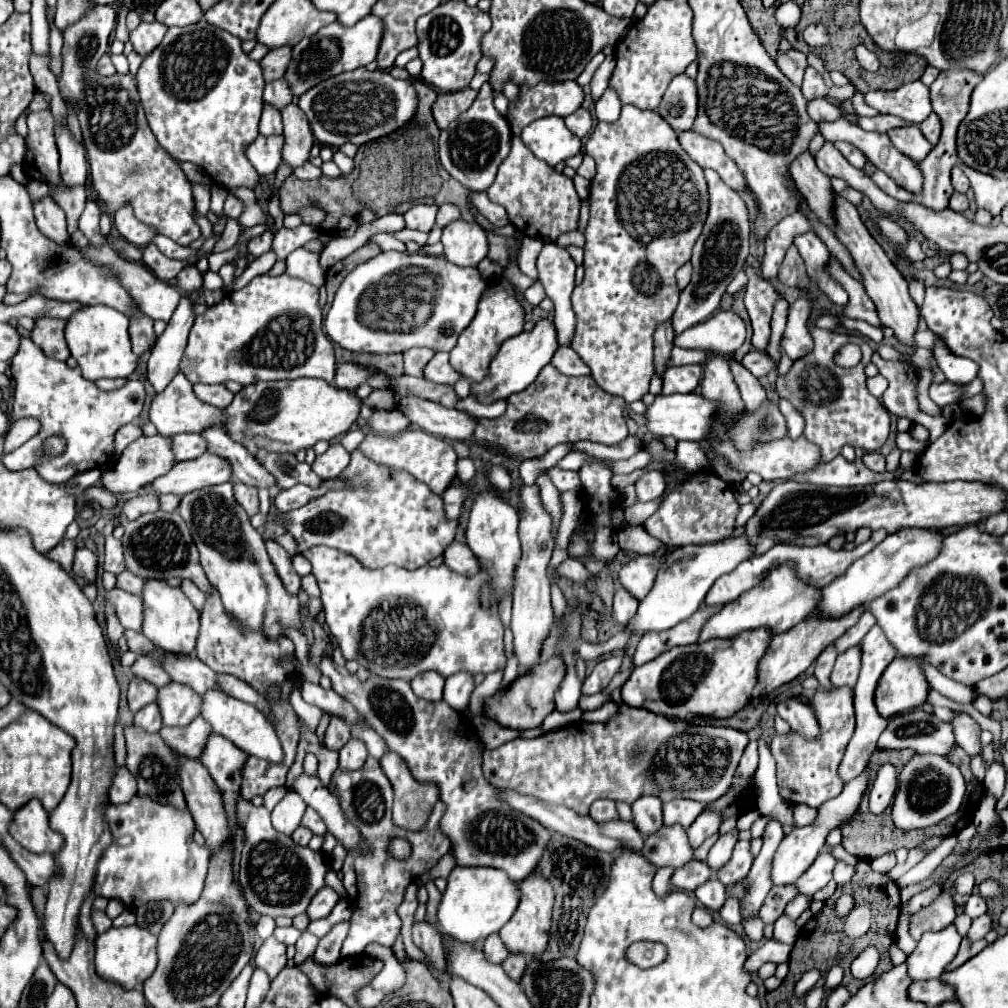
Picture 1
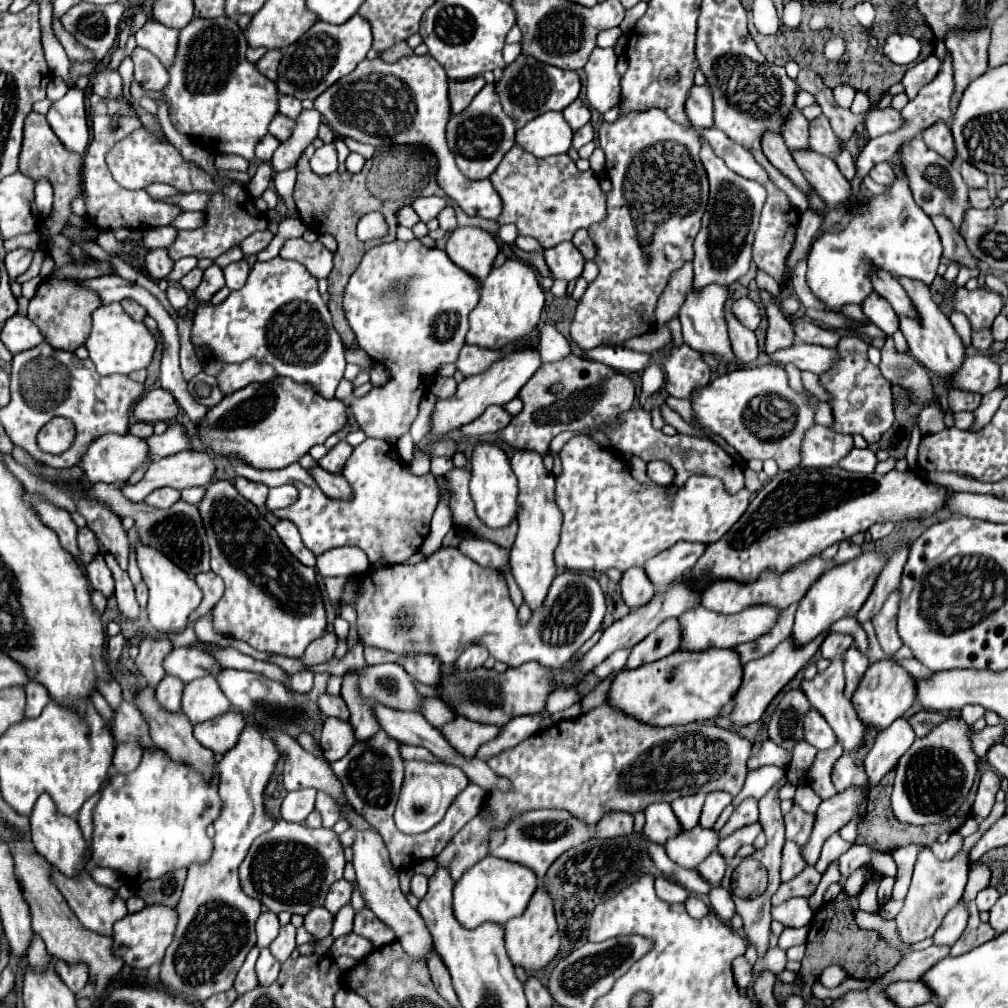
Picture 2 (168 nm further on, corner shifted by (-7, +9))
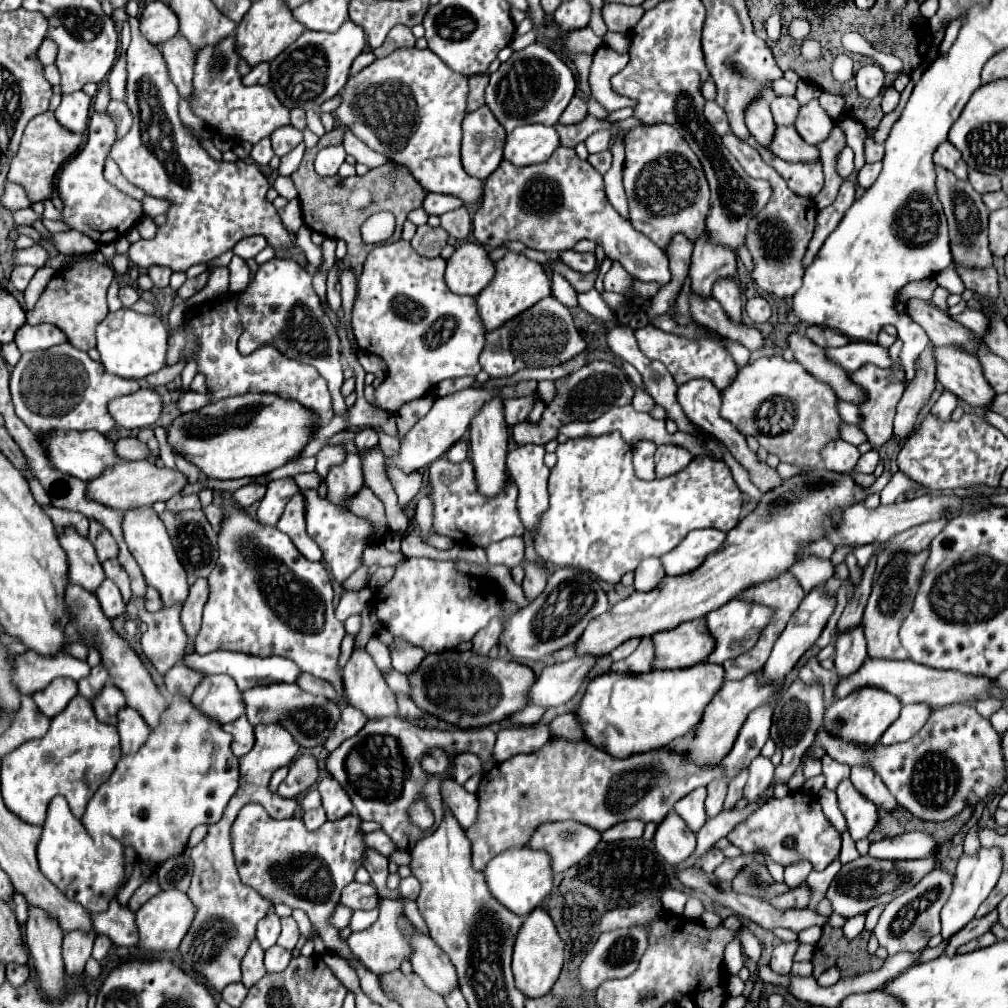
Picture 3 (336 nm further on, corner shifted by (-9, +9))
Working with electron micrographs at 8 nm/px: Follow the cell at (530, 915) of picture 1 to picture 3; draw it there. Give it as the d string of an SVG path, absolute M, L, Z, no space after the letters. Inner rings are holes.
M535 908L523 922L523 926L517 932L515 946L513 946L513 974L515 974L515 984L519 990L529 996L529 998L541 998L545 996L551 986L555 984L561 968L563 968L563 940L559 938L555 924L551 922L551 916L545 914L543 908Z

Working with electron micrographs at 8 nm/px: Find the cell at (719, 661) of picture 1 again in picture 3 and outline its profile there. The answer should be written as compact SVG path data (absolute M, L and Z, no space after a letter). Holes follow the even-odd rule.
M701 662L689 668L677 668L677 670L651 670L645 674L607 672L591 680L577 708L577 714L579 714L585 738L591 744L607 750L611 756L625 758L627 754L637 754L637 752L653 750L657 746L667 746L675 738L693 730L693 726L697 726L703 720L705 706L713 700L713 696L719 692L723 682L725 682L725 668L719 664L709 664L709 662Z

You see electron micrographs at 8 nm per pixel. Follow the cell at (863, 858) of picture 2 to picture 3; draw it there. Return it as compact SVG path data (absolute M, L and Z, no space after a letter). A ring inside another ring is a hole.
M909 832L895 838L885 838L881 842L873 842L867 854L881 860L917 860L925 858L935 846L937 844L929 834Z

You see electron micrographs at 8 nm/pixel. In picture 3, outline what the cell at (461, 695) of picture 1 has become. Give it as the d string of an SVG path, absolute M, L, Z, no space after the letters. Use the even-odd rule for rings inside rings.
M491 622L487 628L483 628L479 634L475 634L471 652L479 654L479 656L487 656L489 650L497 644L497 638L499 638L499 622Z

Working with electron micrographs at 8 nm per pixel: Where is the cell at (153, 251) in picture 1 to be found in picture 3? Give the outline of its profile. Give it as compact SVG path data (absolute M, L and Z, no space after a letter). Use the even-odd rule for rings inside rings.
M151 266L147 270L147 274L151 276L151 280L155 282L157 288L165 288L169 286L169 278L171 278L171 270L167 266Z

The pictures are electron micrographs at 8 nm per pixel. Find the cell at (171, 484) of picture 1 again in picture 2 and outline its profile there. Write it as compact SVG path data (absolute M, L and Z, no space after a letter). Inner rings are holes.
M181 452L155 460L137 484L121 482L123 496L131 502L143 502L147 494L157 488L171 486L185 490L191 486L205 486L213 478L215 466L207 452Z

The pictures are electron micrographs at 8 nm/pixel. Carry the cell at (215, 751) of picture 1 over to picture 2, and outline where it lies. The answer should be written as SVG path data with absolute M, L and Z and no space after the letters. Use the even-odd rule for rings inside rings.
M247 724L237 746L217 762L221 770L219 794L223 800L223 812L213 824L213 854L209 862L195 862L189 866L183 896L177 904L177 932L161 966L161 980L171 992L189 994L195 1000L205 1002L205 998L229 990L247 952L255 946L255 920L261 914L261 902L249 898L241 890L237 870L253 840L275 826L275 818L265 808L263 792L279 758L281 752L277 750L273 736L255 724Z

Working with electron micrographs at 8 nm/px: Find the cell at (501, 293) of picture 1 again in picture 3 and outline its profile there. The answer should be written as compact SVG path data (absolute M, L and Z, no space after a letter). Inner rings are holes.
M507 252L497 264L495 264L495 278L491 284L477 296L477 310L481 316L481 322L487 332L501 328L511 318L519 316L523 310L535 306L539 300L551 296L551 280L545 272L545 268L539 262L533 262L525 258L523 254Z

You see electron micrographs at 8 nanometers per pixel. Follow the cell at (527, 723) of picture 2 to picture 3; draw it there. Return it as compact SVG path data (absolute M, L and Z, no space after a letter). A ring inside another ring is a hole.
M389 716L381 720L369 720L361 728L361 732L355 734L355 738L349 738L337 750L333 750L327 758L327 770L349 794L361 820L373 820L381 824L383 832L393 840L397 850L409 850L425 834L433 833L441 824L445 814L439 798L441 774L431 776L421 770L419 762L423 754L431 748L443 748L449 750L449 754L472 752L482 759L484 771L488 772L495 765L491 757L495 740L497 734L491 728L469 728L469 730L455 728L449 732L437 728L421 728L417 724L411 724L409 720ZM417 796L429 800L431 810L435 814L435 822L428 831L417 830L415 826L411 826L411 822L407 822L407 806Z

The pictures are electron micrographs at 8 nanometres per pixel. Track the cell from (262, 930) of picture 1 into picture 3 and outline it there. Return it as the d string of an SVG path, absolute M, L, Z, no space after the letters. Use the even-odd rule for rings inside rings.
M269 910L267 916L257 924L257 942L261 944L263 950L267 950L277 942L279 934L281 934L281 920L273 910Z

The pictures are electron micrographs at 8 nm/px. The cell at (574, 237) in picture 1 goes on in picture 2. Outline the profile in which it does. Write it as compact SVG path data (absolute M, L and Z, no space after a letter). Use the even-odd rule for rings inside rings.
M577 230L577 234L573 236L573 244L575 244L577 250L583 254L585 260L595 260L597 248L595 248L593 240L589 238L589 232L587 232L587 230Z

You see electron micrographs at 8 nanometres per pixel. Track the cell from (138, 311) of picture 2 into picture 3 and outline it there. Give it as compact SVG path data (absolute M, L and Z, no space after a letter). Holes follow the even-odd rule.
M125 286L125 288L121 288L121 290L119 290L119 300L123 302L123 308L131 308L131 306L139 300L139 294L137 294L137 290L135 290L135 288Z

